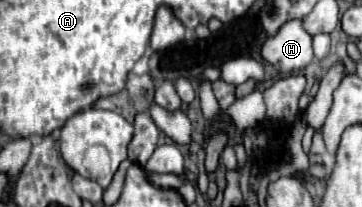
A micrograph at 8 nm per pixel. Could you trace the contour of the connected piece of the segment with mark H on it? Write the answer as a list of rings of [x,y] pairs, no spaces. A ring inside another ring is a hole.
[[[289,20],[265,40],[261,56],[281,74],[299,72],[313,60],[313,36],[305,30],[303,20]]]

